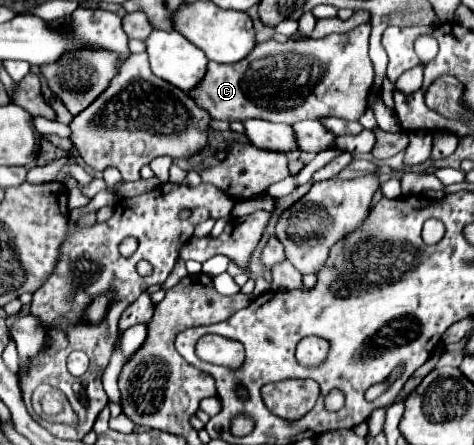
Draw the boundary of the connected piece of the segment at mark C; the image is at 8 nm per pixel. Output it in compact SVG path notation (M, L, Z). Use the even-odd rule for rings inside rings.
M364 23L350 33L332 33L324 39L286 41L286 43L268 39L264 43L258 43L258 47L250 53L250 59L244 59L242 63L232 63L230 67L226 67L212 61L206 79L190 95L198 101L198 105L210 111L212 119L224 119L224 121L264 119L288 125L304 119L326 119L326 117L358 121L368 109L368 97L374 79L372 61L368 57L368 37L370 37L370 25Z

